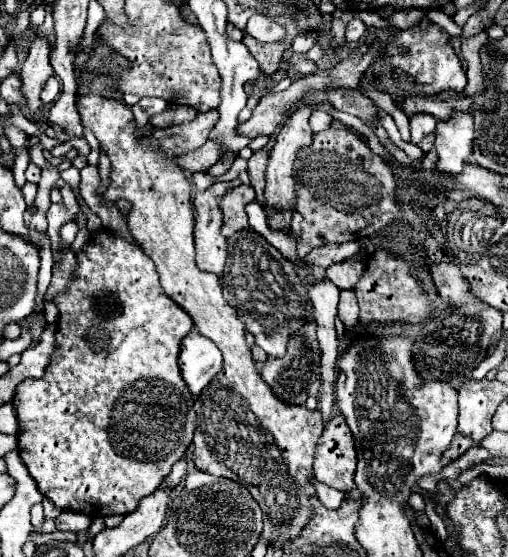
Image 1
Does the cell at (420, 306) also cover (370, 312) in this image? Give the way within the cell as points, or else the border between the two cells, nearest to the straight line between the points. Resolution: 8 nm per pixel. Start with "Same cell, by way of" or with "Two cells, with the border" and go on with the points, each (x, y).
Same cell, by way of (376, 303)

